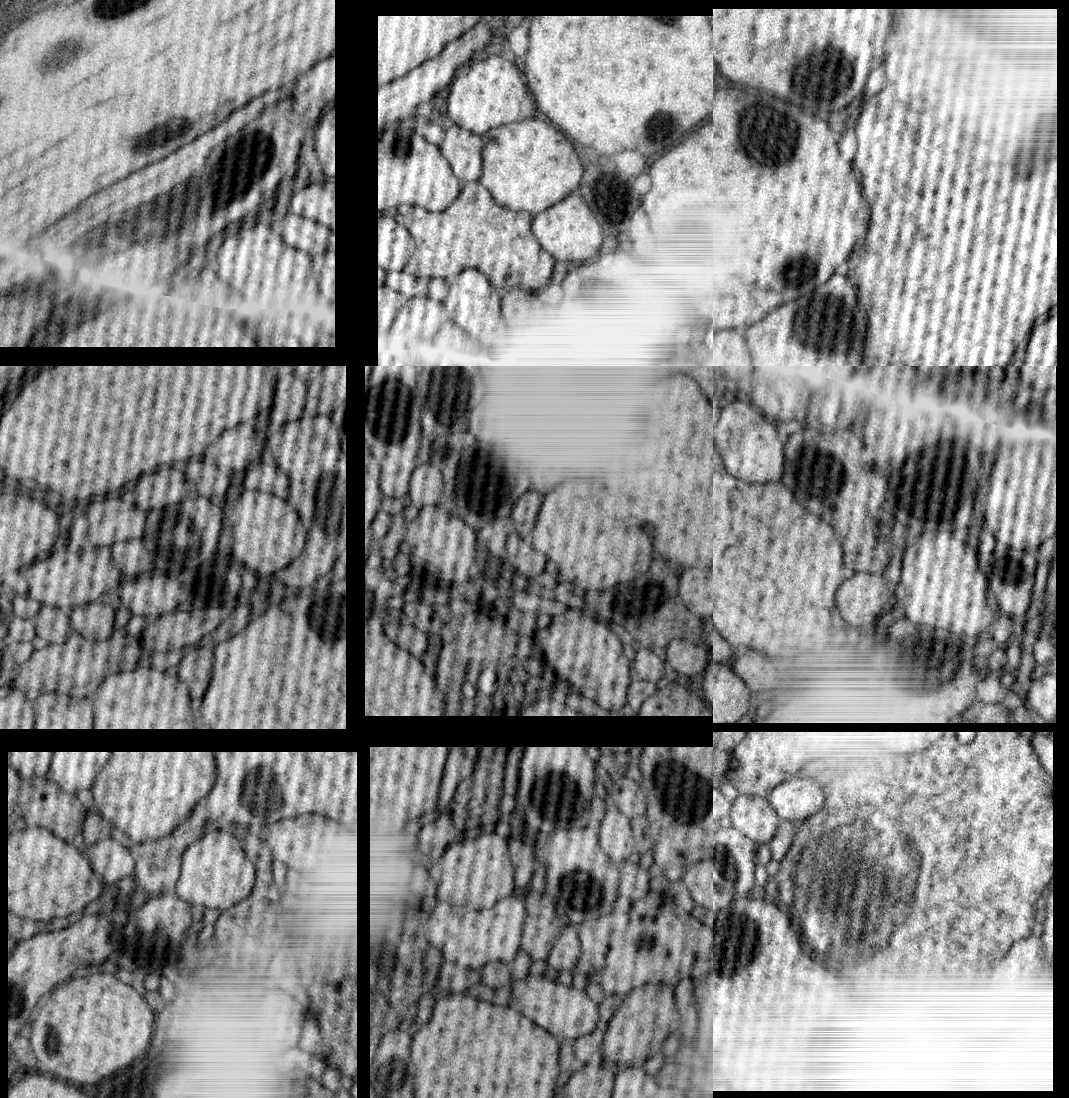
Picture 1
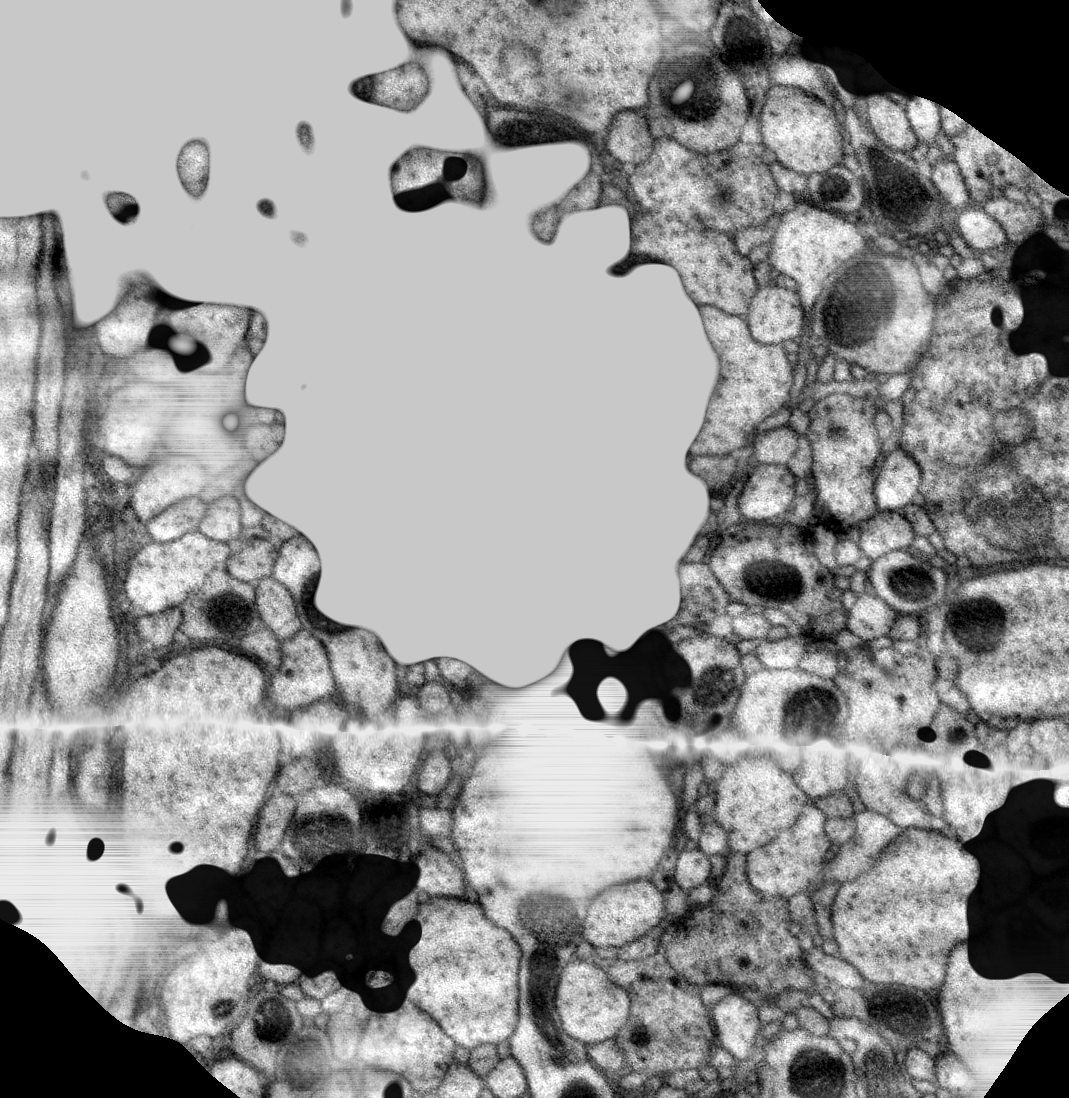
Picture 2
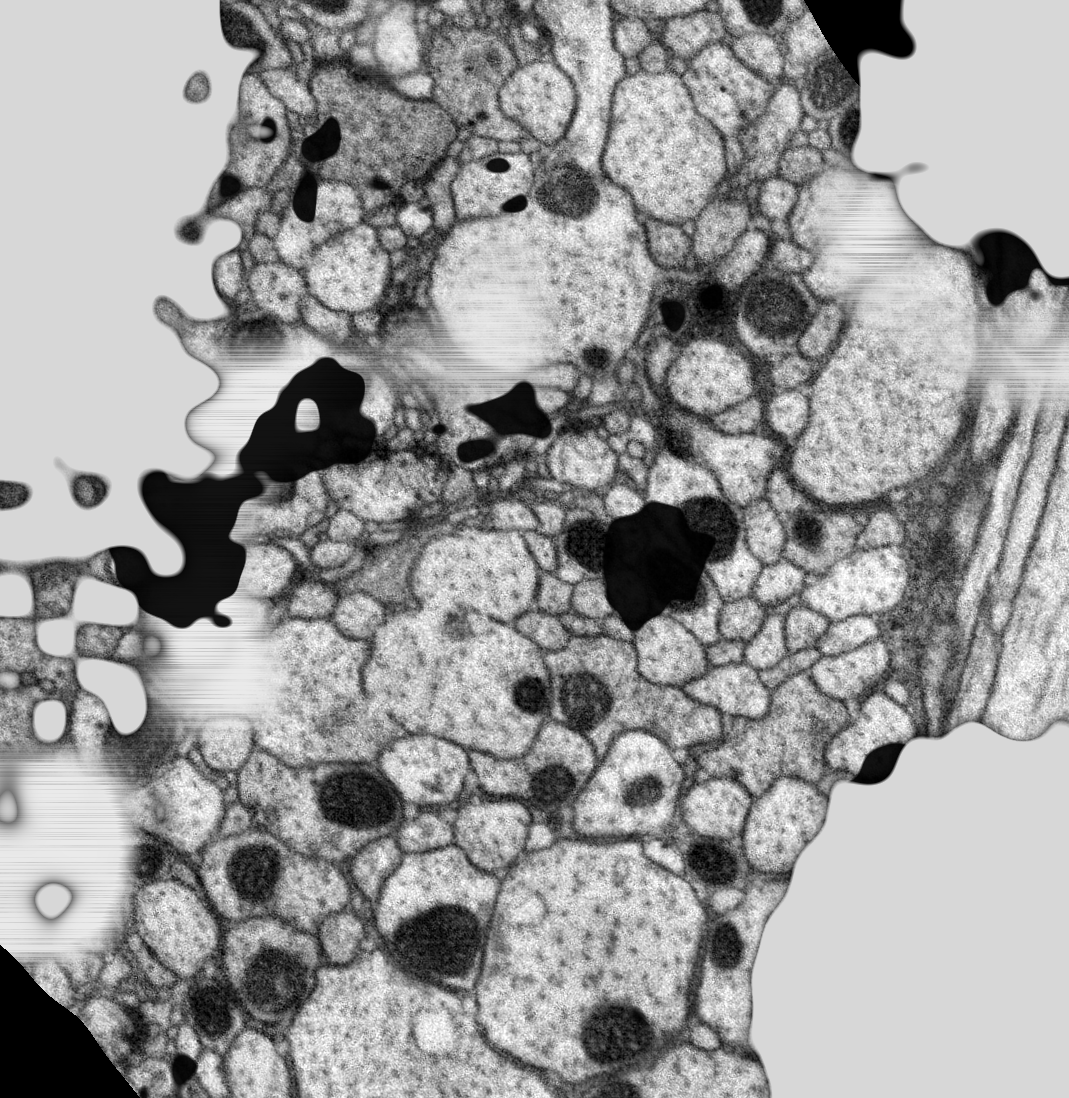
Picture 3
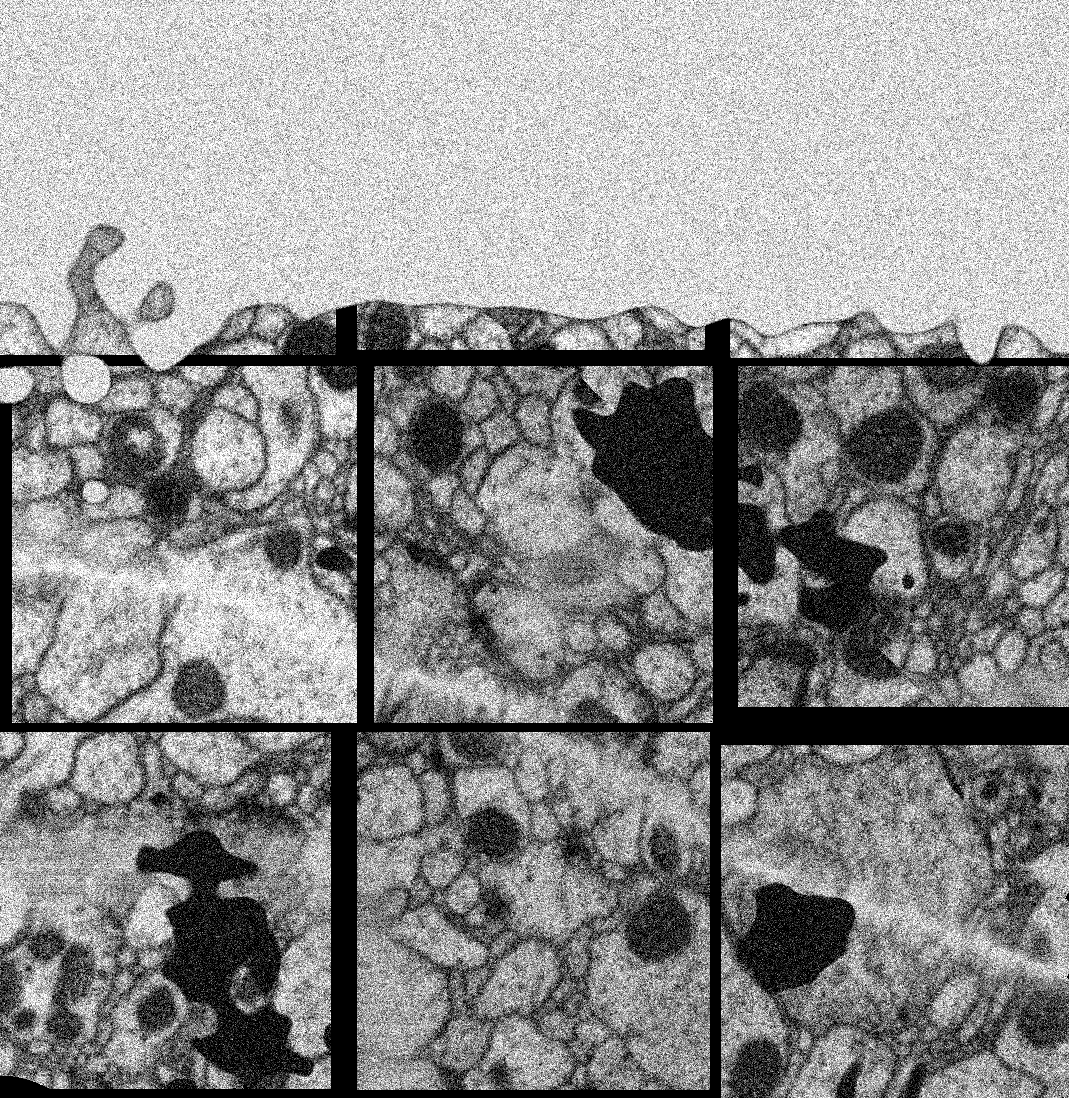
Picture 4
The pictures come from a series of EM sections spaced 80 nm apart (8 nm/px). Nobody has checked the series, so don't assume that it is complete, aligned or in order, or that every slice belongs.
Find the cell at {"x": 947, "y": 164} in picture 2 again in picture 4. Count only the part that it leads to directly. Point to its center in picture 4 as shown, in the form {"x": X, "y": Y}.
{"x": 1010, "y": 651}

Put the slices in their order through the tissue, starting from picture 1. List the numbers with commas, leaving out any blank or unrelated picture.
1, 4, 3, 2

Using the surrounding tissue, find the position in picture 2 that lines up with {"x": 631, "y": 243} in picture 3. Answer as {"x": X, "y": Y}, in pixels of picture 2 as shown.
{"x": 475, "y": 875}

